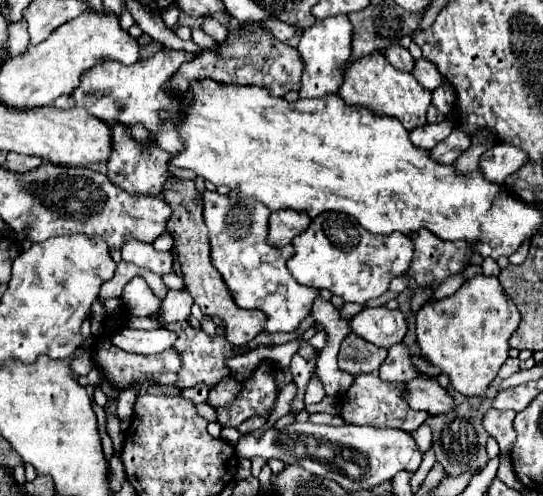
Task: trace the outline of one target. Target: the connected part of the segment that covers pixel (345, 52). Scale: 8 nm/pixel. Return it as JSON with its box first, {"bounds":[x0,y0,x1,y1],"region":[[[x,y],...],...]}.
{"bounds":[298,16,352,98],"region":[[[332,16],[304,30],[298,42],[298,50],[306,66],[302,74],[300,98],[338,94],[338,88],[342,86],[342,80],[344,80],[340,66],[350,60],[350,40],[352,40],[352,28],[350,28],[348,16]]]}

